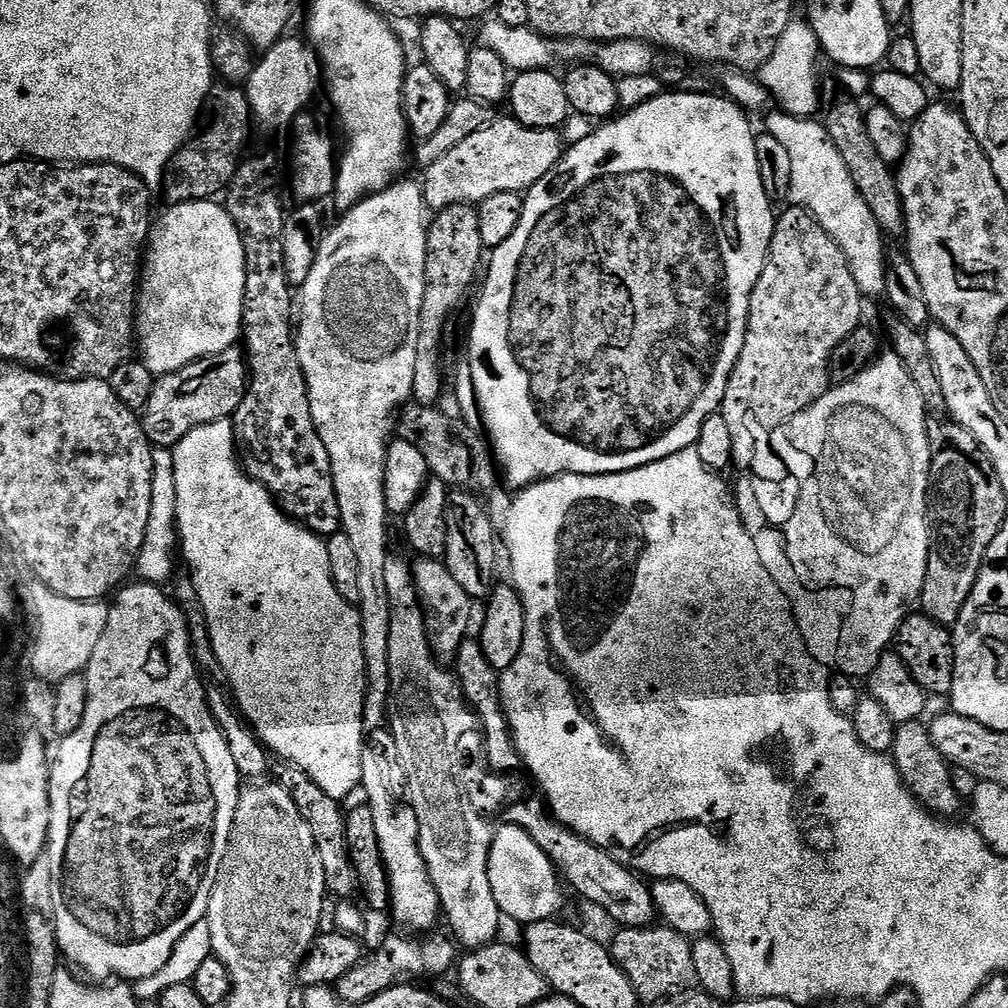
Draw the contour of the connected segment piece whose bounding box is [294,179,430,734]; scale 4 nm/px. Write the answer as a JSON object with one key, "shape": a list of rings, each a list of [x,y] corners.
{"shape":[[[401,179],[392,185],[369,197],[365,197],[349,209],[342,220],[336,224],[336,229],[329,231],[324,237],[322,246],[318,250],[318,258],[314,262],[314,270],[310,270],[310,278],[302,286],[304,301],[298,304],[298,327],[294,332],[298,358],[302,362],[302,370],[308,386],[310,398],[310,414],[314,418],[314,426],[318,430],[318,438],[322,438],[322,446],[326,446],[326,454],[330,454],[330,466],[334,478],[334,490],[338,494],[338,510],[340,511],[340,527],[350,538],[350,546],[358,557],[358,590],[362,593],[358,605],[360,621],[362,622],[362,650],[364,651],[364,671],[366,673],[366,699],[364,702],[364,730],[372,734],[386,724],[386,709],[388,707],[388,674],[390,668],[390,594],[386,590],[386,562],[390,558],[388,552],[388,520],[390,513],[386,506],[384,493],[384,475],[386,474],[386,454],[388,445],[394,439],[394,429],[398,424],[398,413],[413,399],[414,390],[414,362],[418,362],[418,334],[420,333],[420,315],[424,301],[424,279],[426,278],[426,258],[428,257],[428,225],[430,223],[430,209],[424,201],[424,189],[419,183]]]}

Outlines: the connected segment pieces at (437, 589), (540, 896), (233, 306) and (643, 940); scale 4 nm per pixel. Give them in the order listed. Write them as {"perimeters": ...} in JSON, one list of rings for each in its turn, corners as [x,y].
{"perimeters":[[[[420,558],[412,564],[412,582],[416,585],[416,595],[420,602],[428,625],[428,644],[437,660],[449,662],[456,655],[461,655],[460,647],[468,636],[468,627],[472,624],[471,596],[454,582],[454,574],[450,574],[447,564],[440,558]]],[[[500,826],[493,831],[488,873],[490,890],[494,890],[494,902],[498,902],[501,913],[507,919],[509,916],[520,926],[527,926],[561,915],[559,912],[564,904],[565,892],[561,877],[552,867],[548,855],[540,849],[538,842],[534,842],[534,838],[530,838],[530,834],[526,834],[526,830]]],[[[215,199],[195,200],[189,204],[178,204],[169,207],[164,217],[157,219],[150,229],[146,251],[142,257],[142,271],[138,277],[138,299],[136,302],[135,339],[138,341],[138,356],[153,376],[159,378],[182,370],[207,356],[222,354],[222,350],[233,347],[241,339],[244,326],[244,295],[246,294],[246,254],[244,240],[240,237],[240,228],[233,222],[223,203]]],[[[649,926],[647,928],[619,929],[620,933],[610,943],[612,959],[634,986],[641,1001],[659,1002],[668,997],[695,989],[698,984],[698,973],[694,966],[694,954],[686,943],[686,937],[667,926]]]]}

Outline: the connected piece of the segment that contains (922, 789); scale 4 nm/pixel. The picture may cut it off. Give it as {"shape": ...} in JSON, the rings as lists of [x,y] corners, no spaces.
{"shape":[[[911,720],[896,728],[896,739],[890,755],[896,761],[896,769],[900,771],[900,777],[904,779],[904,785],[908,791],[937,818],[955,817],[955,812],[962,807],[962,801],[959,794],[954,790],[952,785],[952,768],[948,761],[944,760],[942,754],[934,746],[929,729],[925,727],[920,720]]]}

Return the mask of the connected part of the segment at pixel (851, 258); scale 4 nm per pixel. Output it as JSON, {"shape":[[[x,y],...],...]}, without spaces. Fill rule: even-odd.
{"shape":[[[781,110],[772,111],[767,113],[767,135],[778,138],[779,144],[786,149],[786,154],[790,154],[788,200],[795,207],[803,208],[811,214],[820,223],[822,230],[826,230],[826,234],[834,238],[842,254],[846,254],[861,296],[883,297],[889,273],[886,247],[884,248],[886,237],[880,231],[878,222],[874,222],[870,206],[862,202],[862,194],[858,194],[858,186],[854,186],[854,178],[850,178],[850,170],[846,170],[846,162],[842,162],[838,146],[830,142],[830,134],[819,119],[804,119]]]}

